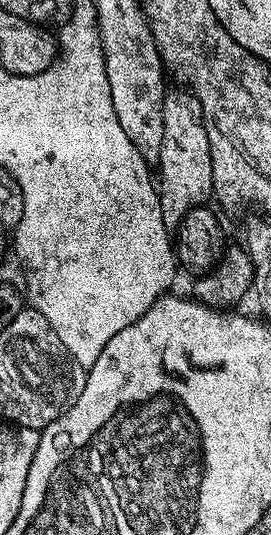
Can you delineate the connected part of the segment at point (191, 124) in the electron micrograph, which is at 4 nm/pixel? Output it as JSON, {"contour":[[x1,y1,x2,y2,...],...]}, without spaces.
{"contour":[[178,87,182,89,171,88,167,92,166,98,164,99,164,141,160,143,160,159,156,162,156,188,158,190,158,198,160,199,160,211,162,212,162,218,166,224,166,228,174,231,177,230,178,225,184,219,184,215,188,215,188,211,195,207,202,207,207,204,206,200,211,200,214,191,214,180,212,179,212,151,208,147,208,131,206,130,206,124,202,118,202,108,200,107,200,99,197,93,191,91,186,87]]}

